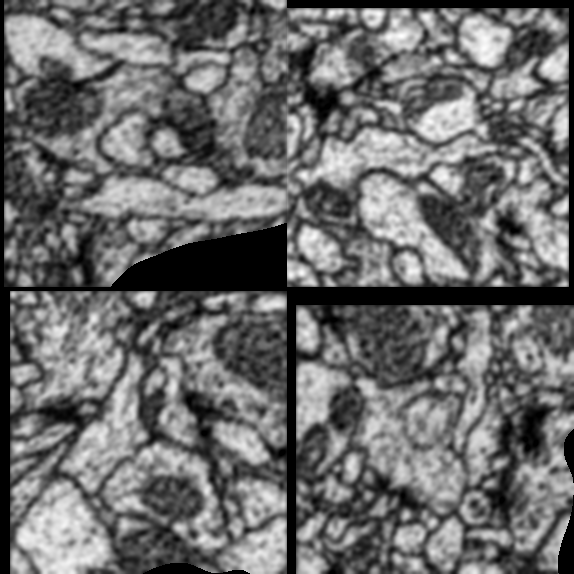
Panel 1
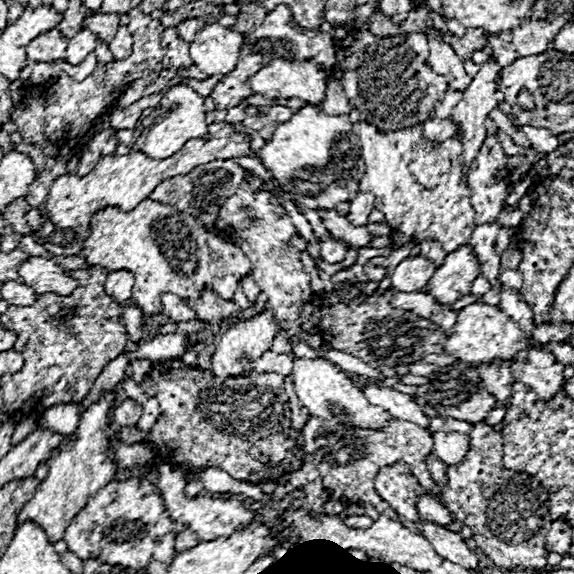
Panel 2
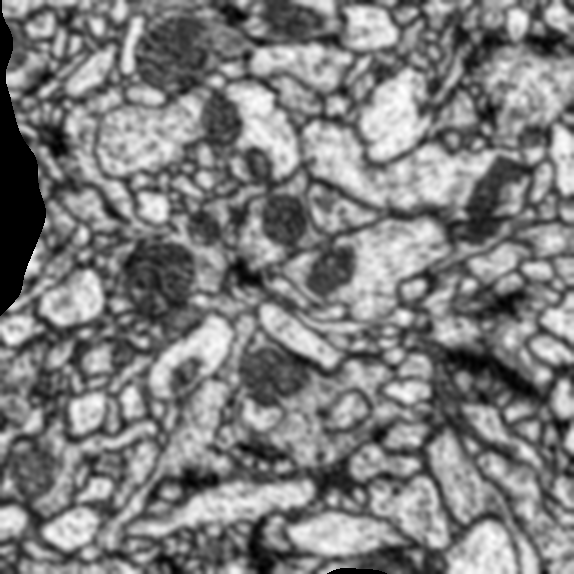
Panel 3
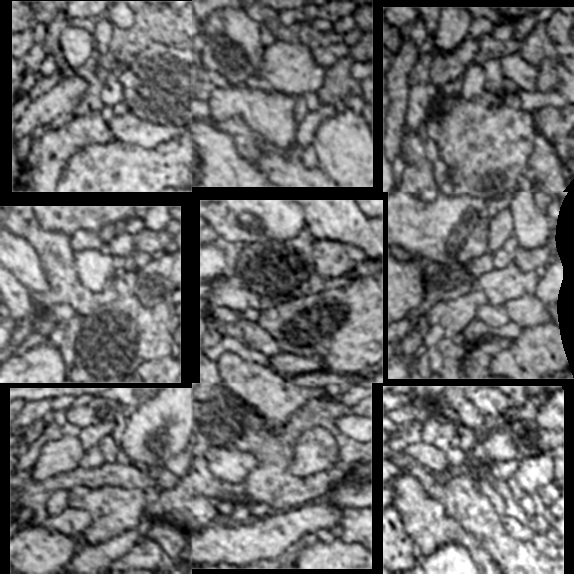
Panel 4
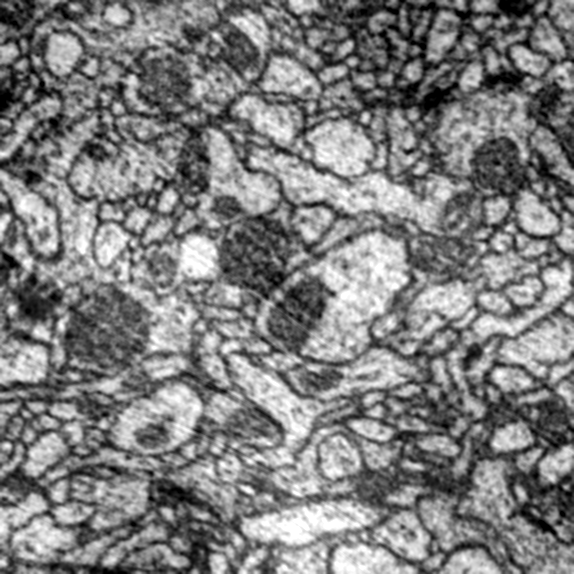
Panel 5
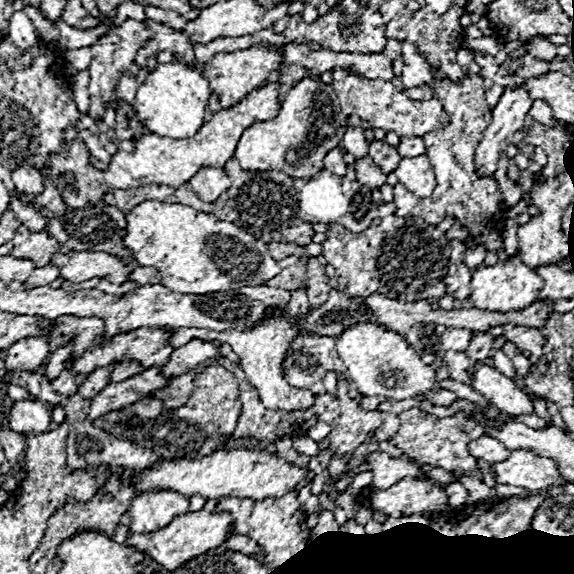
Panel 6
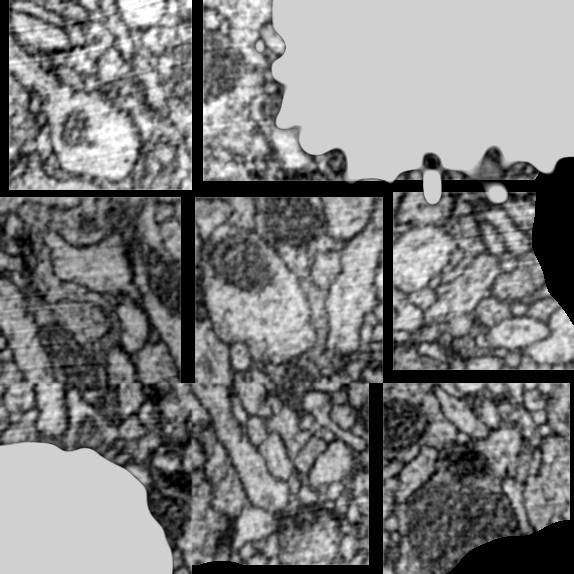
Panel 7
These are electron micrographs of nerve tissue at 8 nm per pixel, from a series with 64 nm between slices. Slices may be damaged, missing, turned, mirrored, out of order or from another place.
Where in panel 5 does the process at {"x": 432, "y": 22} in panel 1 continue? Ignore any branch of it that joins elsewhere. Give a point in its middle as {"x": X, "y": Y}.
{"x": 340, "y": 96}

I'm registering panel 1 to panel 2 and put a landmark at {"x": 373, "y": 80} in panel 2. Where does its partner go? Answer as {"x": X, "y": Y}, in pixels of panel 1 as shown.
{"x": 373, "y": 331}

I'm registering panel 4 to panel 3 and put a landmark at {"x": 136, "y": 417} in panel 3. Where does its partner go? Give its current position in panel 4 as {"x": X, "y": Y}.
{"x": 116, "y": 467}

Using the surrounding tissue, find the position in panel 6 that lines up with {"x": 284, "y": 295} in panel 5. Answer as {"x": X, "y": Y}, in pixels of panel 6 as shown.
{"x": 239, "y": 240}

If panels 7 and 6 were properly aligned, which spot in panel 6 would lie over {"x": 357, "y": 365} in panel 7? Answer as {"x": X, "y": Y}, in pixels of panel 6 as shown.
{"x": 100, "y": 161}

